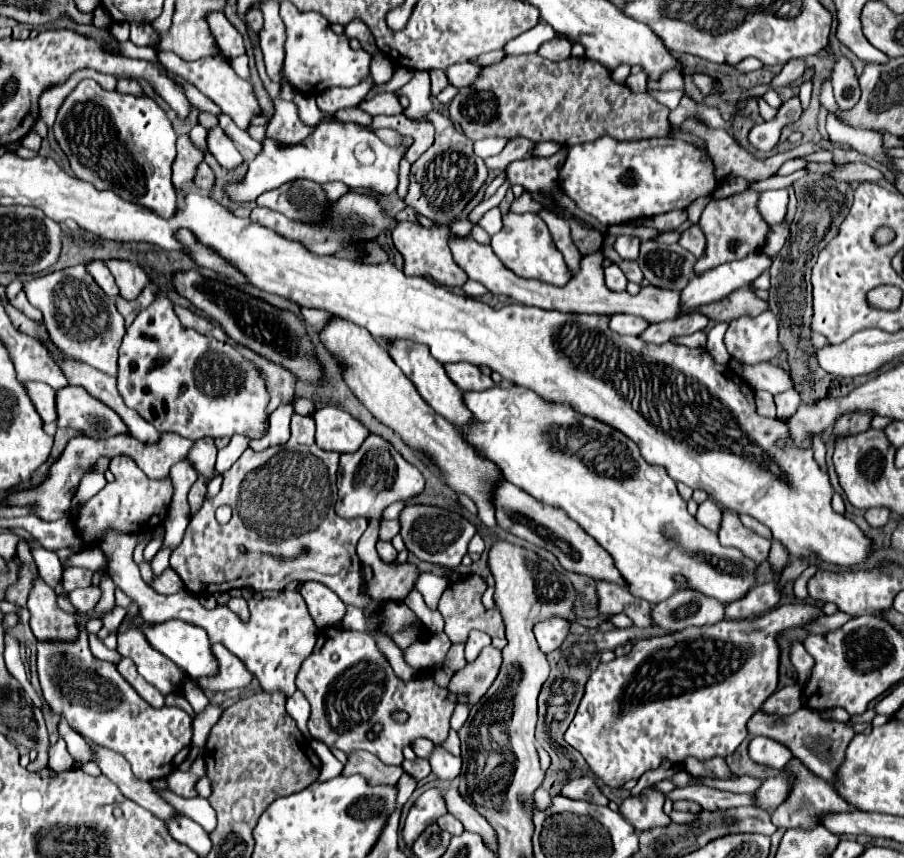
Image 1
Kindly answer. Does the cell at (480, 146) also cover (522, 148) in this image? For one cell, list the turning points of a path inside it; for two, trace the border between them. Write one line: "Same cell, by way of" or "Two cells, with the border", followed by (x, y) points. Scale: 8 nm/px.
Two cells, with the border (486, 160), (488, 160), (489, 157), (498, 155), (504, 149), (504, 146), (506, 146), (506, 140)

